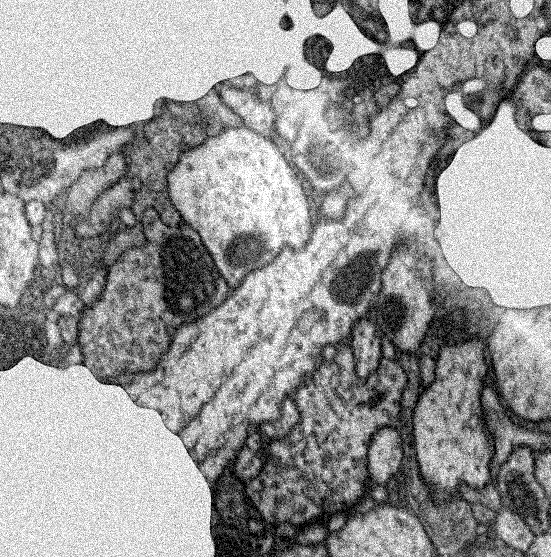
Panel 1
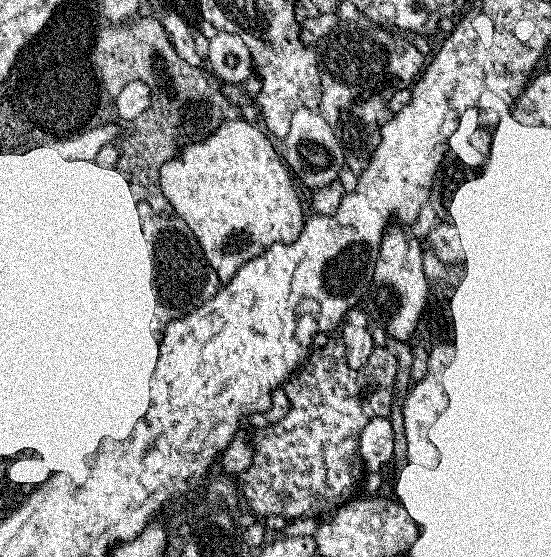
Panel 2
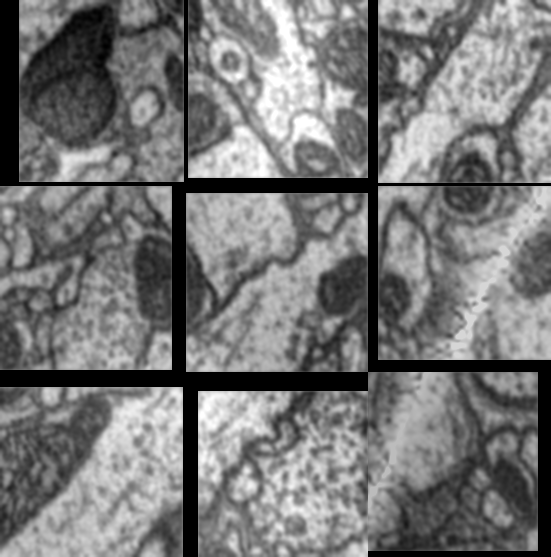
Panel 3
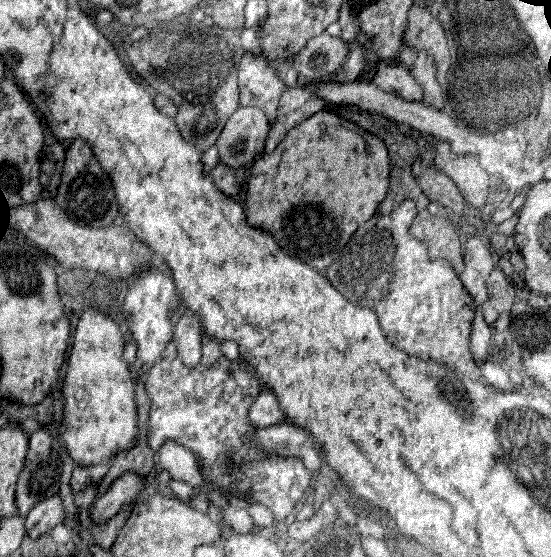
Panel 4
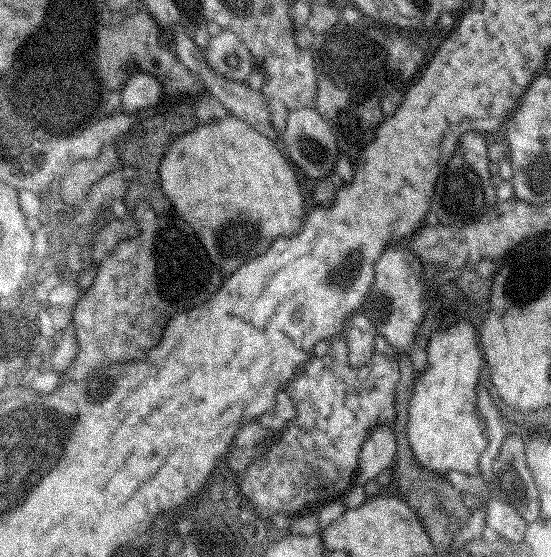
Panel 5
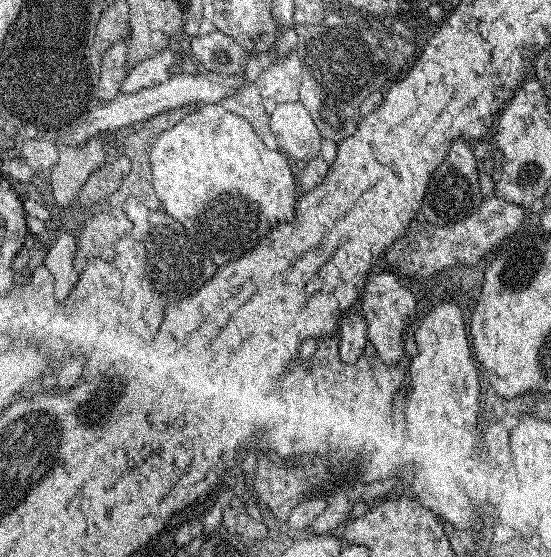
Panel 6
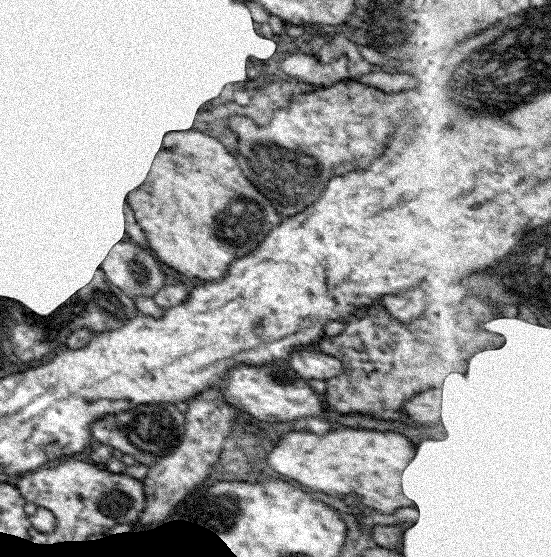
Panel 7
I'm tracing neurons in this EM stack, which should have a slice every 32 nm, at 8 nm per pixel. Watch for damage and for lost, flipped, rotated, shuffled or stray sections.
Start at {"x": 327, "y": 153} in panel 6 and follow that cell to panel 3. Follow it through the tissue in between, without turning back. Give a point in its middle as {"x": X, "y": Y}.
{"x": 348, "y": 200}

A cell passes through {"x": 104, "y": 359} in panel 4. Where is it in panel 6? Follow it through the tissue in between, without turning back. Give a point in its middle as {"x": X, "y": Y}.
{"x": 442, "y": 411}

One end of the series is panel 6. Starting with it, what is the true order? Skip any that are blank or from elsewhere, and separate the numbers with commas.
6, 4, 7, 5, 1, 2, 3

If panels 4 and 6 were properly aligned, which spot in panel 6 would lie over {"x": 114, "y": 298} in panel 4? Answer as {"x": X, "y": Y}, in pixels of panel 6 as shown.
{"x": 425, "y": 295}

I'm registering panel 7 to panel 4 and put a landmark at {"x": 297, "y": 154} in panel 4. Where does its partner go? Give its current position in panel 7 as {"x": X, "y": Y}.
{"x": 159, "y": 218}

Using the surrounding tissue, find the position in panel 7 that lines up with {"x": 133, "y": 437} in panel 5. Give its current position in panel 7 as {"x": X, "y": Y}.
{"x": 457, "y": 186}

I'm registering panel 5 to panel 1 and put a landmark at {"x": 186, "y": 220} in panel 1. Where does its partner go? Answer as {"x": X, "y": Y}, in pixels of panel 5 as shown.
{"x": 178, "y": 212}

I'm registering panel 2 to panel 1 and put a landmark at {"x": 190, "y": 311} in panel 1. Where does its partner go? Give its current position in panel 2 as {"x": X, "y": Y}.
{"x": 182, "y": 303}

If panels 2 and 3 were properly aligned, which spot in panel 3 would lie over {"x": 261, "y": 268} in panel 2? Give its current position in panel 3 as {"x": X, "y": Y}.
{"x": 259, "y": 285}

